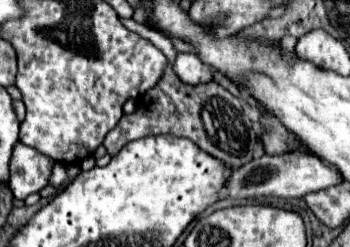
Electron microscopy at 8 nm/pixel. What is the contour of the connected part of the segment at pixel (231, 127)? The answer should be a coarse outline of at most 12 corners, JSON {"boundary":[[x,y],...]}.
{"boundary":[[168,66],[104,138],[174,134],[240,168],[256,132],[216,82],[190,86]]}

